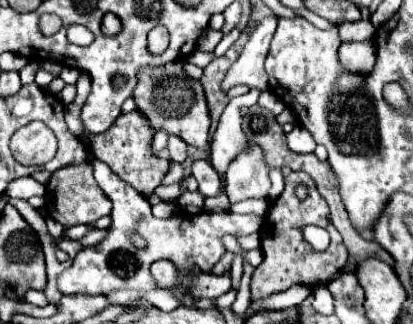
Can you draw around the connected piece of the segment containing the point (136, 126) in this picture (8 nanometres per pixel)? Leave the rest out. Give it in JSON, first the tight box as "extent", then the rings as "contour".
{"extent":[66,72,168,196],"contour":[[[82,72],[78,82],[76,82],[78,94],[76,94],[74,102],[66,106],[66,120],[68,120],[70,132],[86,144],[88,152],[94,158],[98,158],[104,164],[108,164],[122,180],[126,180],[130,186],[134,186],[142,196],[150,196],[152,190],[156,186],[160,186],[162,178],[168,172],[168,160],[166,158],[158,158],[152,152],[152,140],[154,140],[156,130],[150,126],[150,122],[138,110],[132,110],[128,114],[118,116],[118,122],[112,124],[106,132],[102,132],[102,134],[88,134],[84,130],[84,124],[82,124],[82,118],[80,118],[80,110],[82,110],[82,106],[86,102],[86,96],[88,96],[88,82],[90,82],[88,74]]]}

